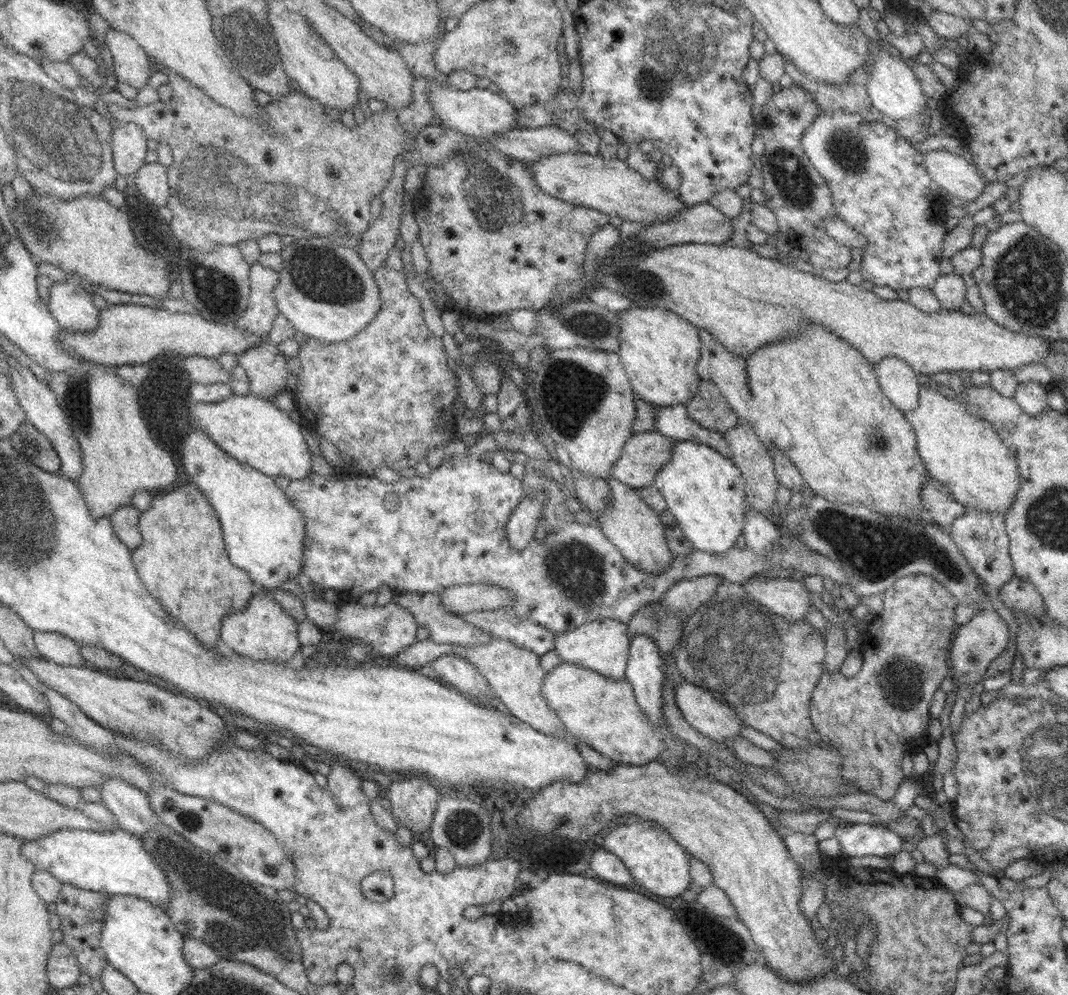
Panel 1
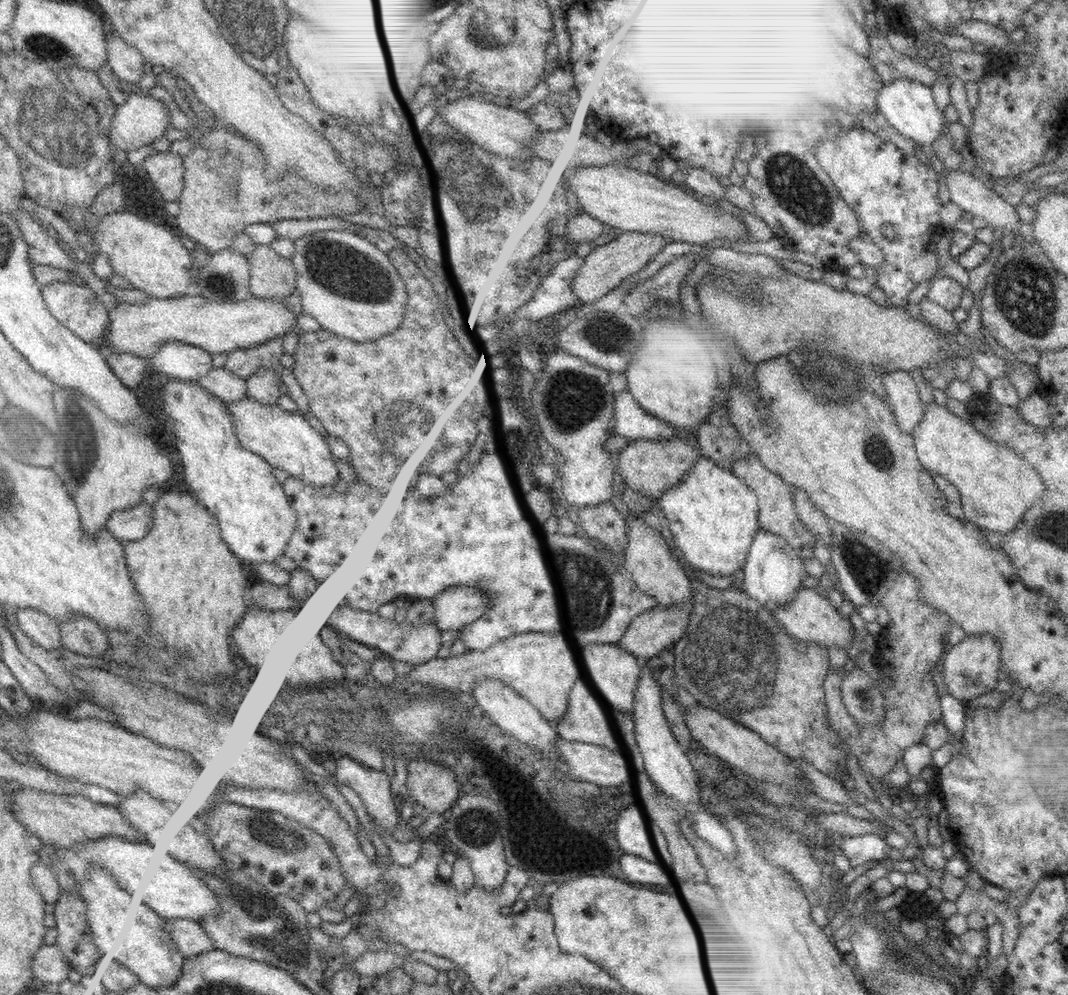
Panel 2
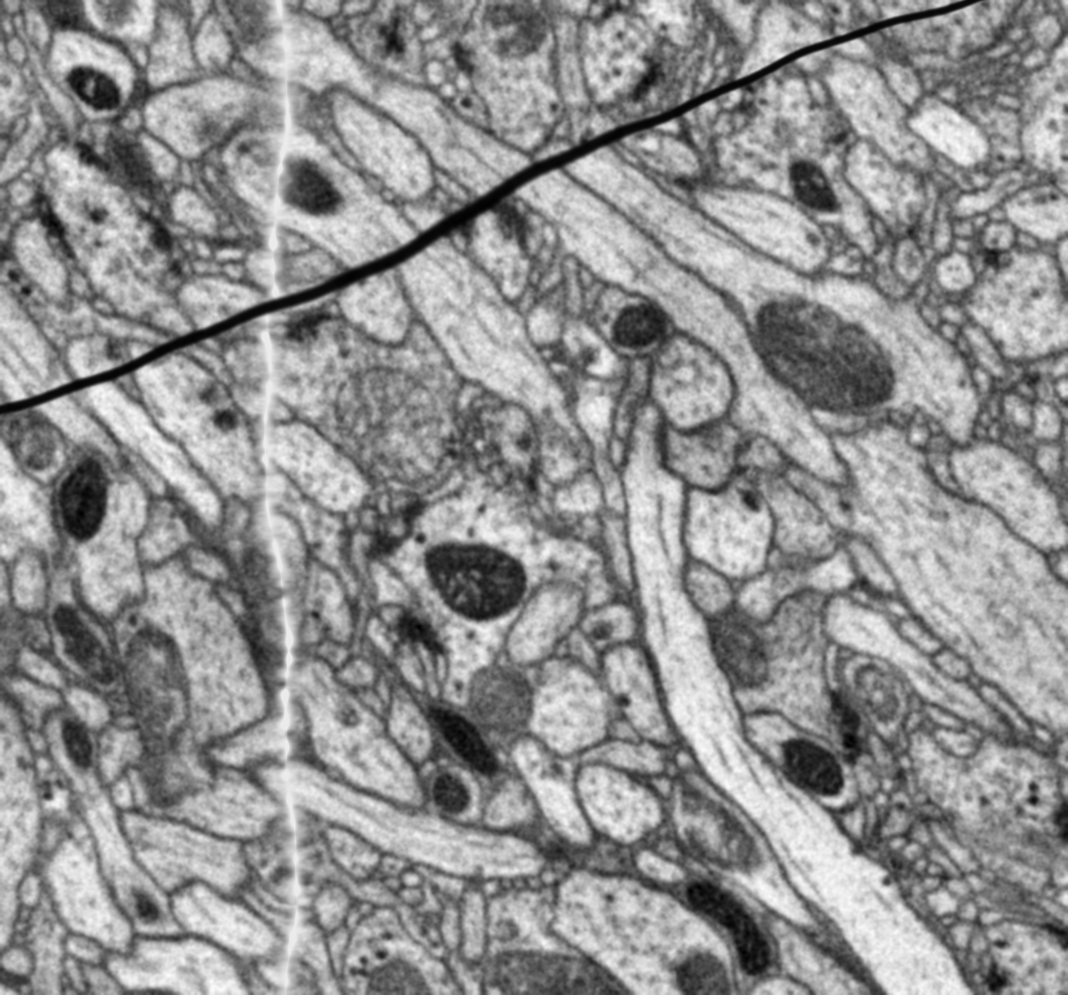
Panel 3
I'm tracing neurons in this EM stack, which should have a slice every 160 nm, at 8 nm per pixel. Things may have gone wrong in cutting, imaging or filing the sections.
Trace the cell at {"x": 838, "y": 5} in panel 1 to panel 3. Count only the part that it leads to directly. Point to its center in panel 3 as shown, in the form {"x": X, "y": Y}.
{"x": 903, "y": 81}

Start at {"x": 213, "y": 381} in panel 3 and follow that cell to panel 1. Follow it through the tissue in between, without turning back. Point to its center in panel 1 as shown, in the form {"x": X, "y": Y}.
{"x": 265, "y": 533}

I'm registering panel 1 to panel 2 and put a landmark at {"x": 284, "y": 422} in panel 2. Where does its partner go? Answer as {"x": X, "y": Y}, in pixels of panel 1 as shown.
{"x": 280, "y": 429}

